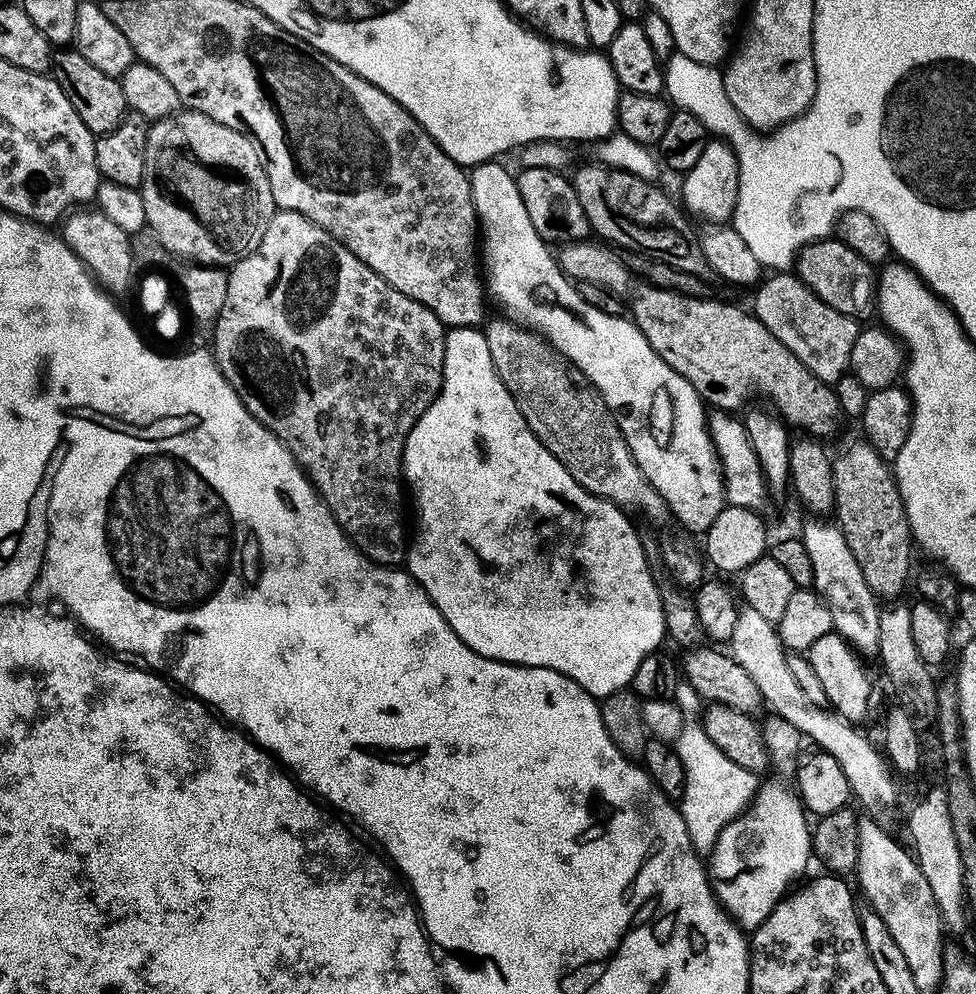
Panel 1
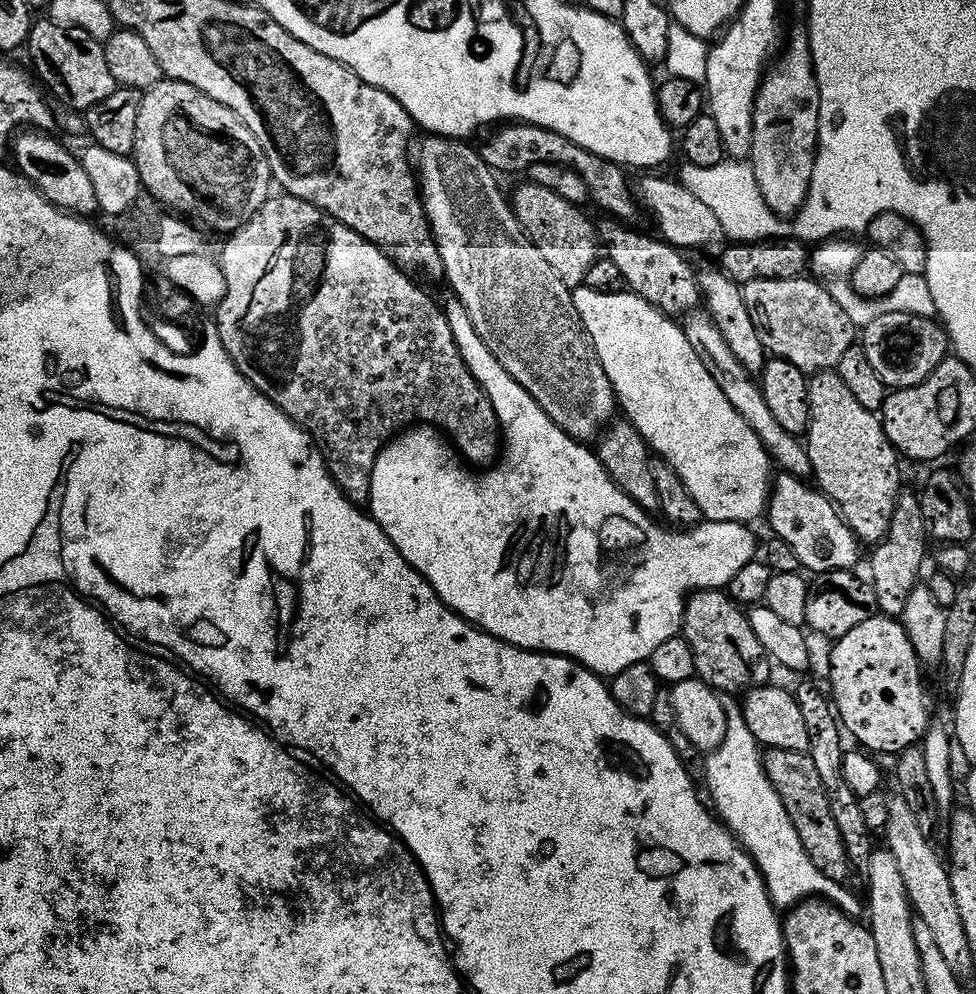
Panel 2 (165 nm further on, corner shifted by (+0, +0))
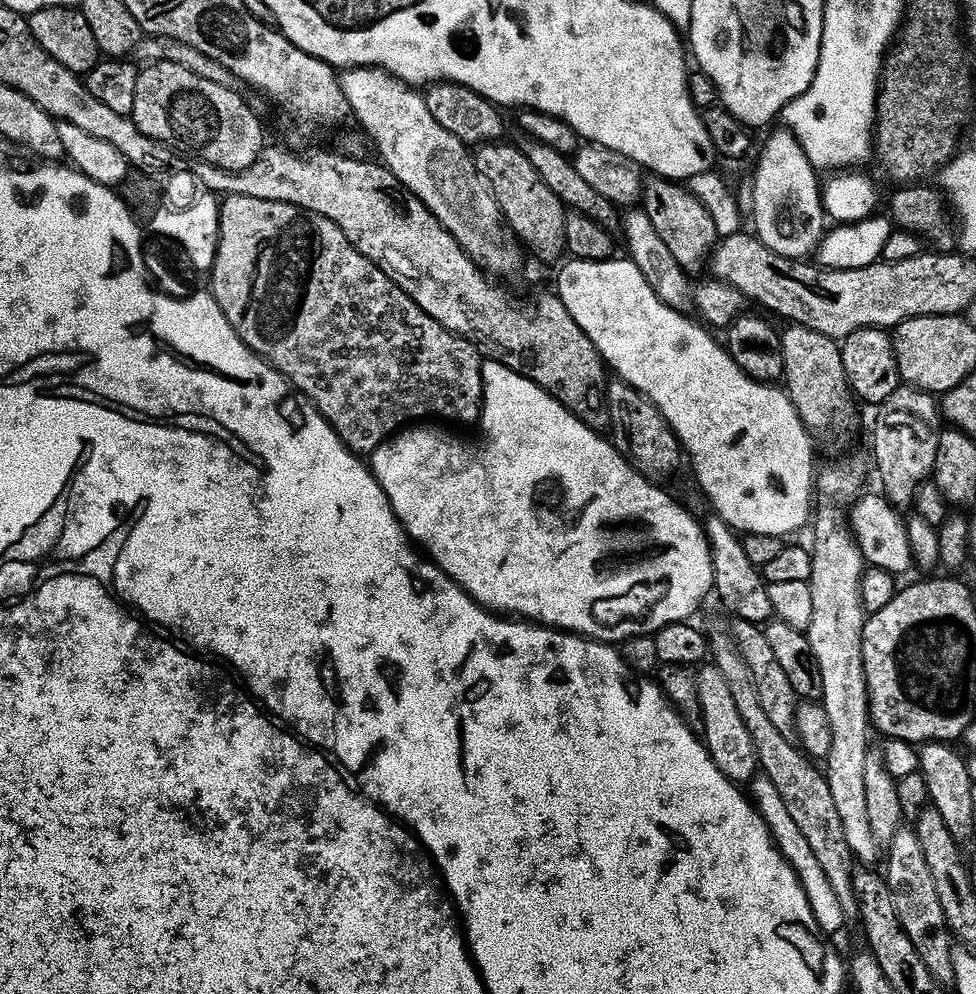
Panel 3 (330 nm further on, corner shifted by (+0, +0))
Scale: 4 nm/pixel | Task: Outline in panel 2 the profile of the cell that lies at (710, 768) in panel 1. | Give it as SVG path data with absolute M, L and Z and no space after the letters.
M724 694L720 701L726 714L726 734L718 747L707 753L702 780L703 783L708 783L708 792L712 795L711 807L715 815L752 855L752 861L756 863L760 877L764 879L772 903L777 909L787 910L801 900L823 898L841 912L856 914L859 908L861 911L861 897L859 900L854 893L847 892L844 884L826 878L825 874L810 862L782 799L764 773L762 745L756 741L754 734L750 734L750 726L746 726L744 709L738 703L737 697Z

